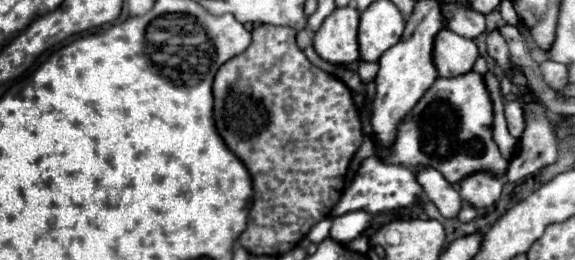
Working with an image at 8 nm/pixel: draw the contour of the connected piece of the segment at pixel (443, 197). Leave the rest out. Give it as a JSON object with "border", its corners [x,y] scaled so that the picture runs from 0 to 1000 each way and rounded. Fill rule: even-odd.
{"border":[[[730,646],[723,654],[723,692],[734,715],[737,746],[744,754],[744,769],[751,769],[758,785],[758,800],[765,808],[765,823],[772,838],[793,838],[803,769],[800,746],[786,723],[786,708],[779,692],[772,692],[772,677],[765,677],[765,662],[758,646]]]}

